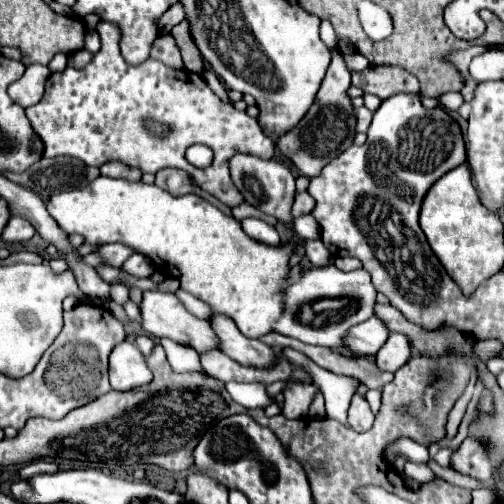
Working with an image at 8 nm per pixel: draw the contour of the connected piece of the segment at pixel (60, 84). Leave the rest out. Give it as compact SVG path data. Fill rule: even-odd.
M98 22L96 26L100 34L102 48L94 54L92 62L84 66L82 70L66 68L62 72L50 74L46 80L46 92L44 100L40 104L26 108L26 118L30 120L34 132L44 142L44 156L56 158L56 156L74 156L82 160L88 166L102 166L106 162L118 160L130 168L142 170L142 174L150 172L156 174L162 168L180 168L192 176L192 180L212 196L216 196L222 204L234 208L244 202L238 188L234 186L230 178L230 158L234 154L252 154L258 158L272 158L274 156L274 142L272 138L260 128L256 118L250 118L246 112L236 110L232 104L224 104L202 80L200 74L182 70L172 72L172 68L160 64L158 60L146 60L144 64L132 66L128 64L118 48L120 32L116 32L116 24ZM156 120L168 126L168 132L162 136L156 136L148 130L146 122ZM192 144L204 144L214 152L214 160L208 168L196 168L186 160L186 148Z

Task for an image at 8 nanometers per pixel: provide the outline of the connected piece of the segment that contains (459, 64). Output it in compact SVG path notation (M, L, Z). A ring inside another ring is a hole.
M472 46L472 48L468 48L468 50L456 50L456 52L450 52L448 54L448 62L460 72L460 76L464 78L464 80L470 80L470 84L476 84L469 76L468 72L468 64L471 63L472 58L474 56L478 56L478 54L482 54L482 52L486 52L486 46Z

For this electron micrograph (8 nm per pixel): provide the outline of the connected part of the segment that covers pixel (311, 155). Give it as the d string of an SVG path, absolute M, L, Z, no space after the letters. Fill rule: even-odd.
M334 50L332 64L326 72L326 78L324 78L318 94L316 94L314 104L310 106L306 116L294 128L290 128L286 134L280 134L276 140L276 146L282 150L282 154L286 158L290 158L292 164L300 170L300 174L304 174L308 178L318 176L320 168L324 164L328 164L328 160L334 160L346 148L352 146L352 138L356 134L354 132L356 116L354 116L354 108L350 106L350 98L346 96L348 86L350 86L350 72L348 72L344 60L340 58L340 52Z

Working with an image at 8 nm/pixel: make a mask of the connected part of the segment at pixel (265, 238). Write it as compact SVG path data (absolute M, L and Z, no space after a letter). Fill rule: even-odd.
M246 218L246 220L242 220L242 230L244 230L252 240L256 240L256 242L270 244L270 246L278 246L278 244L280 244L280 238L278 238L276 228L268 226L268 224L262 222L262 220Z

